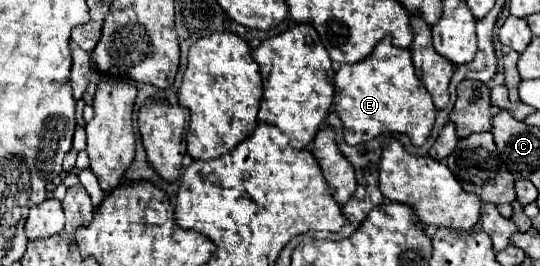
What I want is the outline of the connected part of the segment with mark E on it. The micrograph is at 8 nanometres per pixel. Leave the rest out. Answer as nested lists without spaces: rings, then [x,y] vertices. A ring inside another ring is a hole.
[[[390,36],[380,40],[368,58],[336,68],[334,108],[344,122],[344,138],[348,144],[362,144],[386,132],[400,132],[408,134],[412,144],[422,146],[438,114],[430,94],[416,76],[410,50],[394,46]]]

